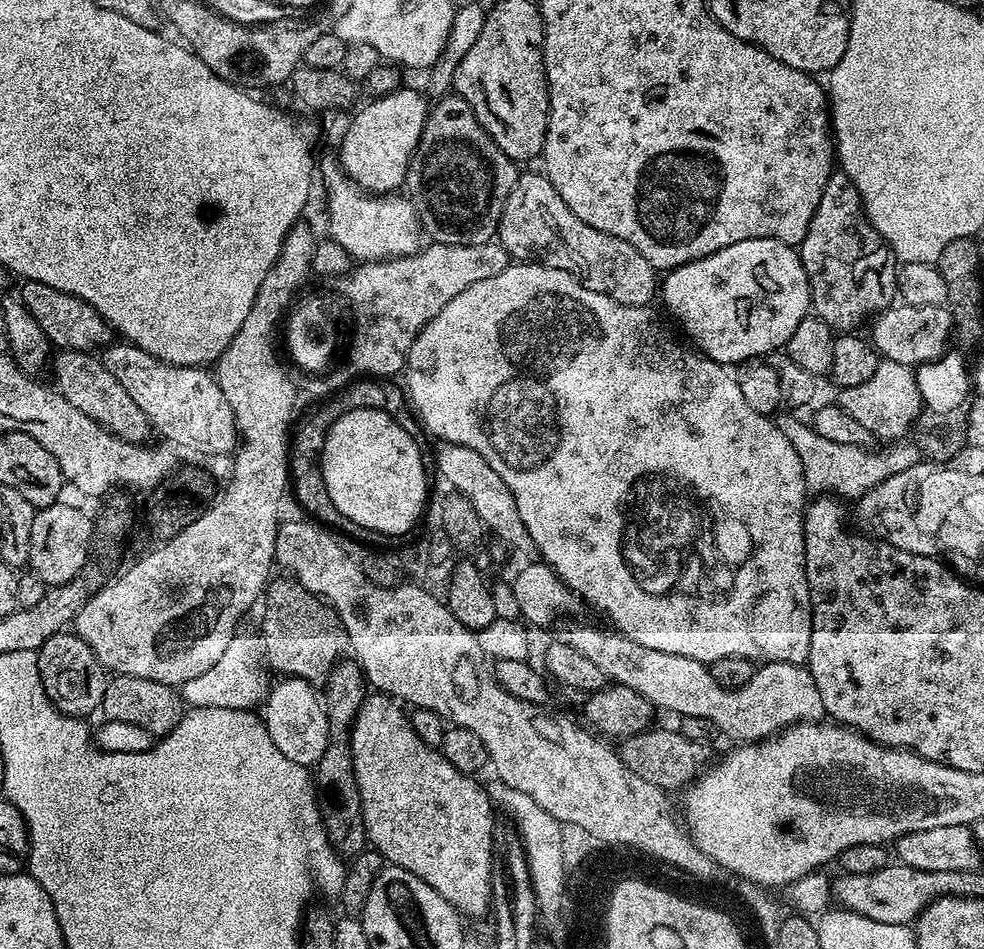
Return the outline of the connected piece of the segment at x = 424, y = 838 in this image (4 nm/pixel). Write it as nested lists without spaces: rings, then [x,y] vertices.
[[[369,695],[365,699],[364,705],[358,710],[356,721],[350,729],[354,774],[358,782],[358,794],[362,798],[362,818],[364,819],[364,829],[368,835],[368,844],[379,852],[391,867],[410,870],[418,878],[422,878],[422,882],[426,882],[426,886],[434,886],[434,890],[438,890],[438,894],[442,894],[442,898],[446,898],[446,902],[450,902],[450,906],[454,906],[461,917],[480,916],[484,911],[486,913],[489,911],[492,899],[492,826],[494,823],[492,799],[483,787],[479,788],[475,784],[476,780],[471,775],[460,773],[446,759],[443,751],[434,749],[426,742],[422,742],[422,738],[418,738],[418,734],[412,728],[411,719],[403,710],[405,711],[395,699],[389,698],[387,695]]]

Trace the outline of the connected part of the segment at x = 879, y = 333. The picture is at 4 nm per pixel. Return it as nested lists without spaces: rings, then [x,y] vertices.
[[[903,302],[885,308],[871,321],[871,324],[870,343],[877,353],[883,359],[909,366],[930,363],[939,357],[949,347],[948,334],[950,338],[954,328],[952,315],[947,307],[910,306]]]

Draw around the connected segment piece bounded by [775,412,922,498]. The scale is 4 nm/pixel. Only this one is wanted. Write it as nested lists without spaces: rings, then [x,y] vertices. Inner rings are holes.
[[[785,413],[775,417],[776,425],[798,453],[805,489],[809,493],[814,492],[813,495],[831,494],[837,498],[859,498],[892,474],[899,474],[922,460],[920,451],[911,442],[892,442],[884,446],[881,452],[872,452],[867,447],[833,442],[814,431],[809,423],[802,423],[795,417],[795,413]]]

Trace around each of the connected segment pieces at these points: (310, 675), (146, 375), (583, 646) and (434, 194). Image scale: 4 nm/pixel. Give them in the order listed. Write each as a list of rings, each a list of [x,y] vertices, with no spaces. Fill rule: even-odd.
[[[284,574],[278,576],[269,579],[262,597],[262,656],[268,659],[268,664],[274,671],[280,672],[276,674],[281,677],[297,676],[309,682],[323,682],[328,679],[333,664],[349,651],[346,630],[331,604],[325,604],[320,597],[303,588],[297,580]]]
[[[127,342],[107,345],[101,351],[100,359],[146,414],[155,433],[164,436],[173,447],[200,456],[229,455],[237,447],[233,411],[215,377],[207,369],[168,364]]]
[[[572,624],[565,630],[562,642],[594,662],[594,666],[602,670],[605,681],[621,684],[642,694],[642,698],[651,702],[653,709],[665,708],[668,712],[677,712],[680,718],[706,718],[714,722],[721,737],[729,736],[740,744],[755,744],[773,739],[777,732],[784,731],[792,724],[825,719],[822,694],[818,694],[818,686],[814,686],[814,678],[804,664],[760,664],[754,678],[750,678],[746,686],[723,688],[714,682],[706,665],[694,658],[650,650],[614,630],[607,631],[588,624]]]
[[[455,94],[441,96],[428,109],[420,141],[408,164],[408,173],[403,182],[403,187],[408,188],[407,199],[411,200],[420,218],[423,235],[437,244],[478,246],[489,243],[497,235],[506,198],[518,175],[516,168],[517,161],[498,150],[478,118],[474,118],[474,110],[470,110],[466,101]]]

